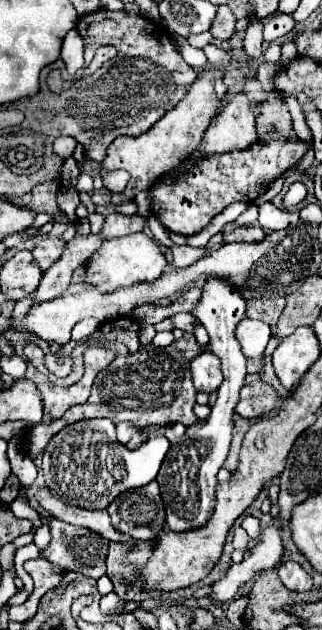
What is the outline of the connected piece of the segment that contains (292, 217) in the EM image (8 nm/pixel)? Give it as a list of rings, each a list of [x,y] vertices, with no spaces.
[[[262,203],[260,205],[260,215],[266,215],[266,231],[280,231],[286,229],[294,223],[298,223],[298,213],[290,213],[290,211],[282,211],[278,207],[274,207],[272,203]]]

